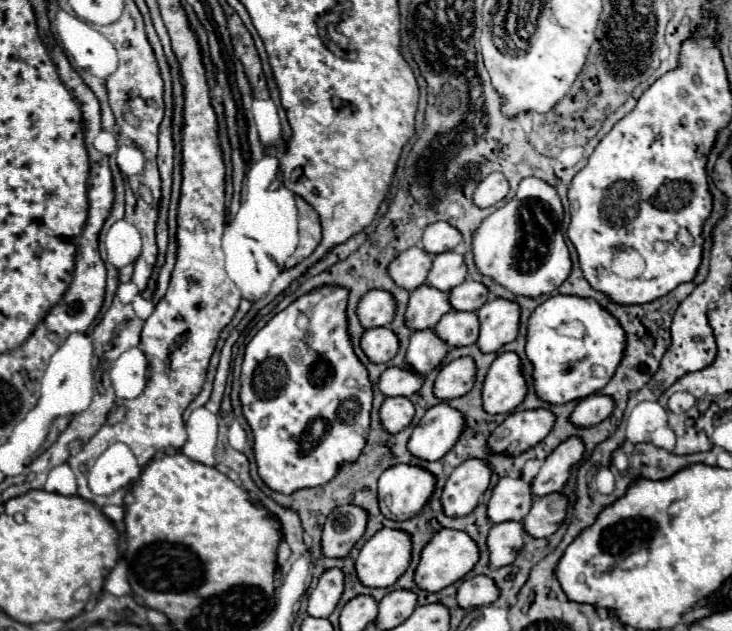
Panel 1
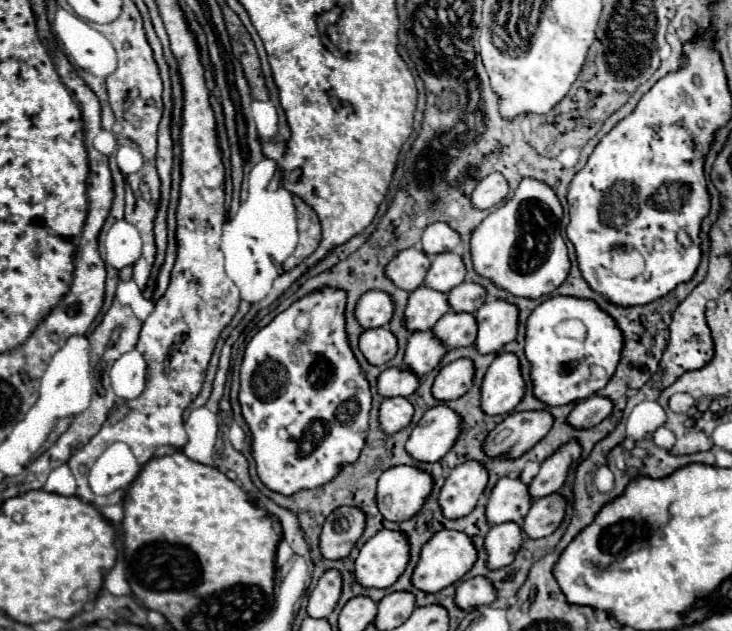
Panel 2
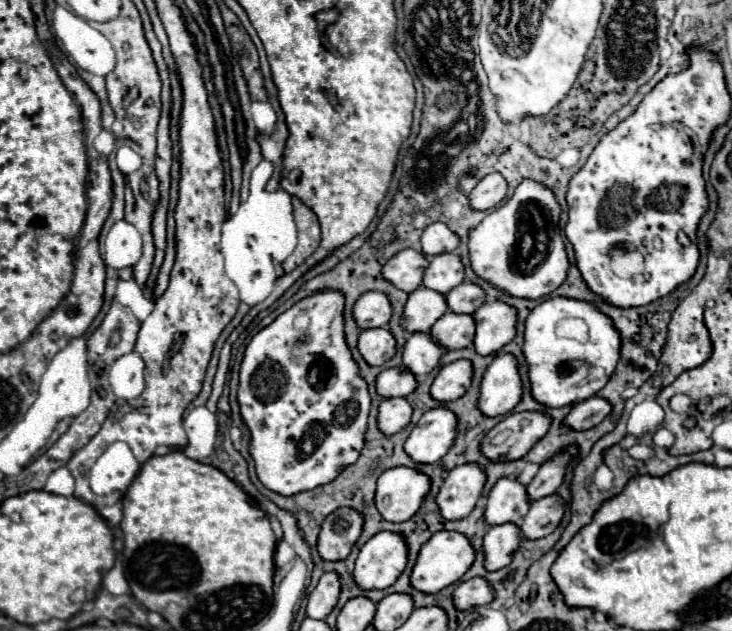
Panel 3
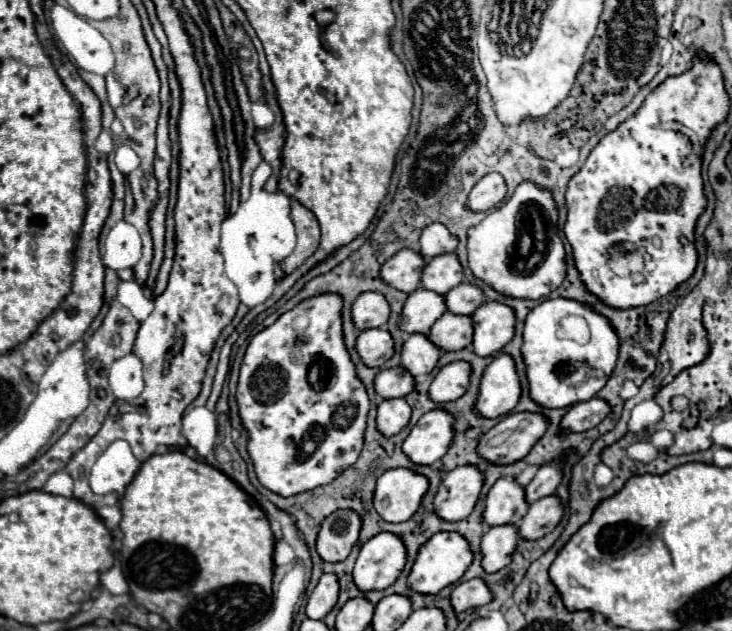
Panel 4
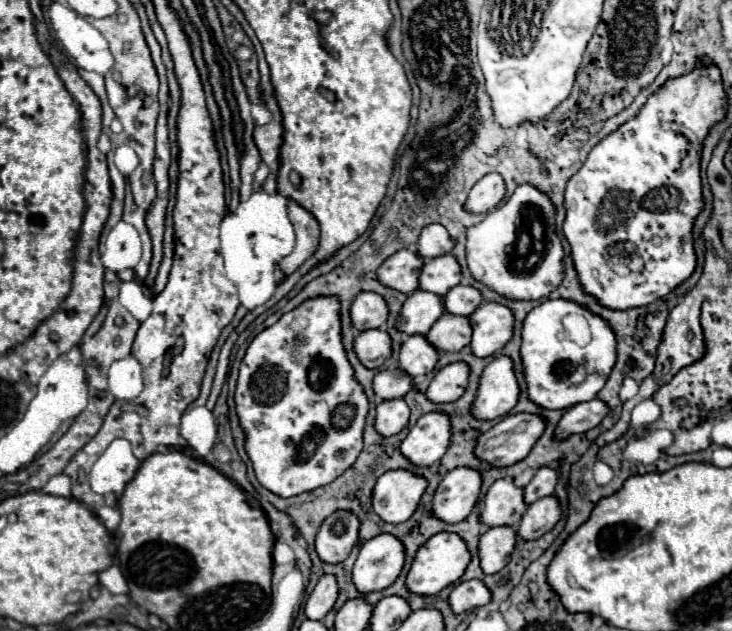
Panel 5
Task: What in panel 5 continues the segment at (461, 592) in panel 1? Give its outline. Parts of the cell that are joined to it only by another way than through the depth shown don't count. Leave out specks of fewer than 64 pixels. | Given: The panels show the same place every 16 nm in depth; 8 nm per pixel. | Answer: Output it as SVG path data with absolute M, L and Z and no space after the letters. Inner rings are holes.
M468 580L468 582L460 582L448 596L448 604L450 610L454 614L462 614L466 610L484 606L490 602L490 592L488 588L480 582L480 580Z

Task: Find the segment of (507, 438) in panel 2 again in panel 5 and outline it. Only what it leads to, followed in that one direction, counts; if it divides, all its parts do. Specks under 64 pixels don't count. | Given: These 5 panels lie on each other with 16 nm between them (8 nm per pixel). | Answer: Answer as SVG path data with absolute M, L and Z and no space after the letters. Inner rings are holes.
M510 414L476 438L474 454L492 468L508 468L528 456L542 432L544 420L540 420L540 416Z

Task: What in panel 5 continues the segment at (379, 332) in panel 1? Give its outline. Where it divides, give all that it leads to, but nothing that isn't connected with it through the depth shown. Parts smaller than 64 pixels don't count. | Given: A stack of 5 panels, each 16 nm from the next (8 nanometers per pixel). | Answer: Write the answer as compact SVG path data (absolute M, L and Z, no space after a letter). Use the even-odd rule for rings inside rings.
M368 330L368 332L360 332L354 338L354 350L358 360L374 370L380 368L384 364L384 360L392 354L392 340L384 330Z

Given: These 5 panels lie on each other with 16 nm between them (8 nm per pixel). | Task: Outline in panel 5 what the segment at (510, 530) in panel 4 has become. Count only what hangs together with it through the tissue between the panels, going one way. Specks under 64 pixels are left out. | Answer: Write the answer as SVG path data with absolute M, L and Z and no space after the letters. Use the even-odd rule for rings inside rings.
M488 528L478 542L480 568L484 574L500 572L516 546L516 532L512 528Z

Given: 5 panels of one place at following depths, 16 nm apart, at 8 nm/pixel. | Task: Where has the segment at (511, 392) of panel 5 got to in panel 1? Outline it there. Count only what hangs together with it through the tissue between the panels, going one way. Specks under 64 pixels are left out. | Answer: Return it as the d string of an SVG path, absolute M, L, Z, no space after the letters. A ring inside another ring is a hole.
M502 352L488 368L482 384L482 408L488 414L508 414L526 396L526 382L520 372L520 358Z

